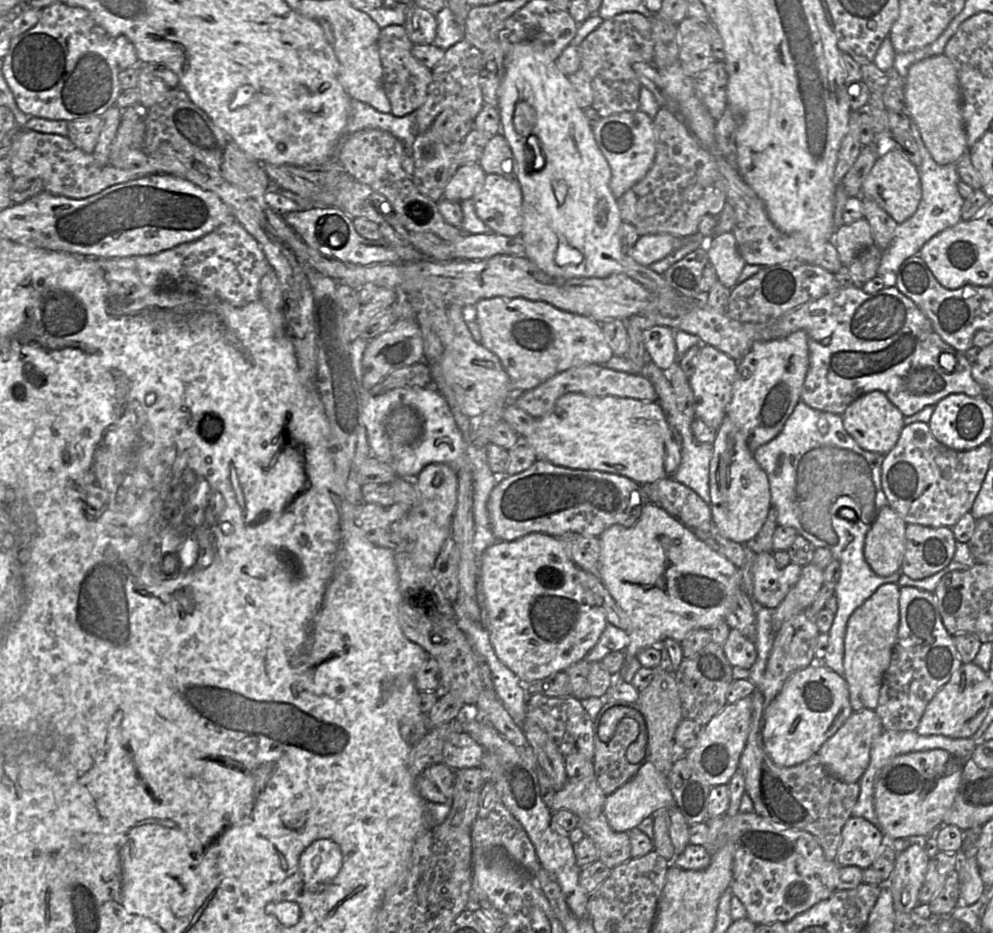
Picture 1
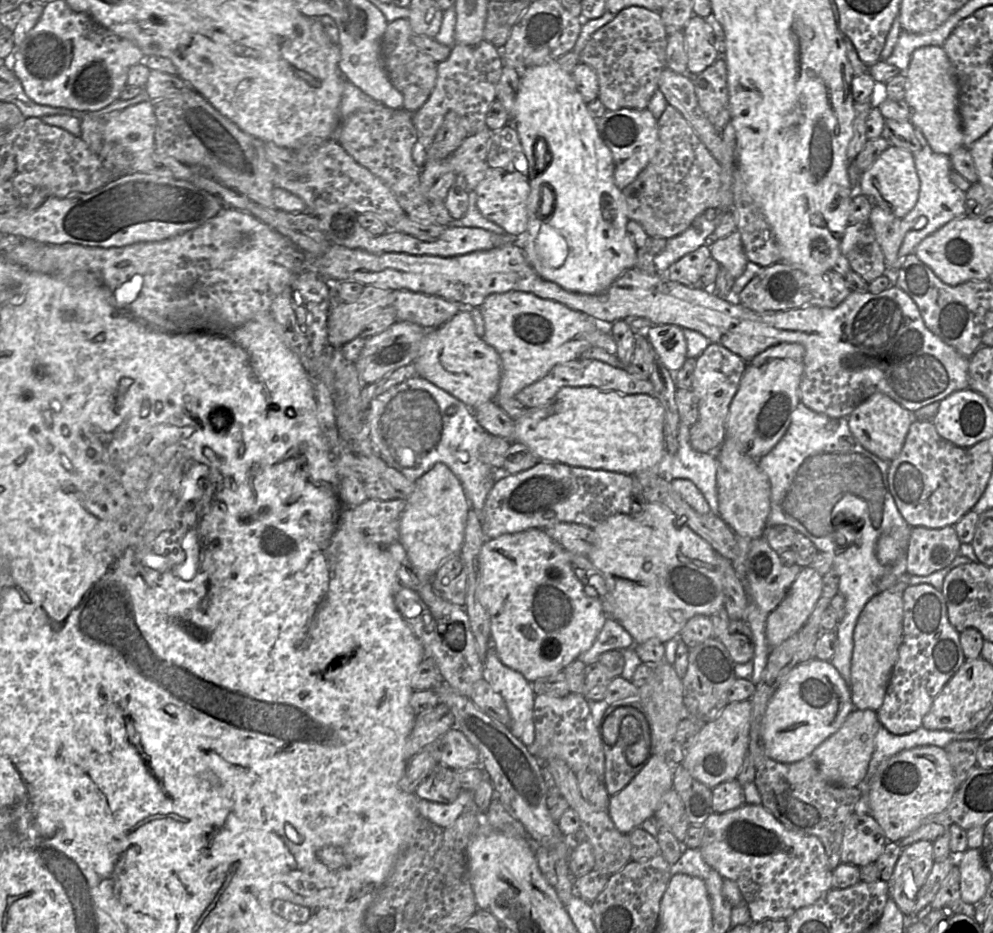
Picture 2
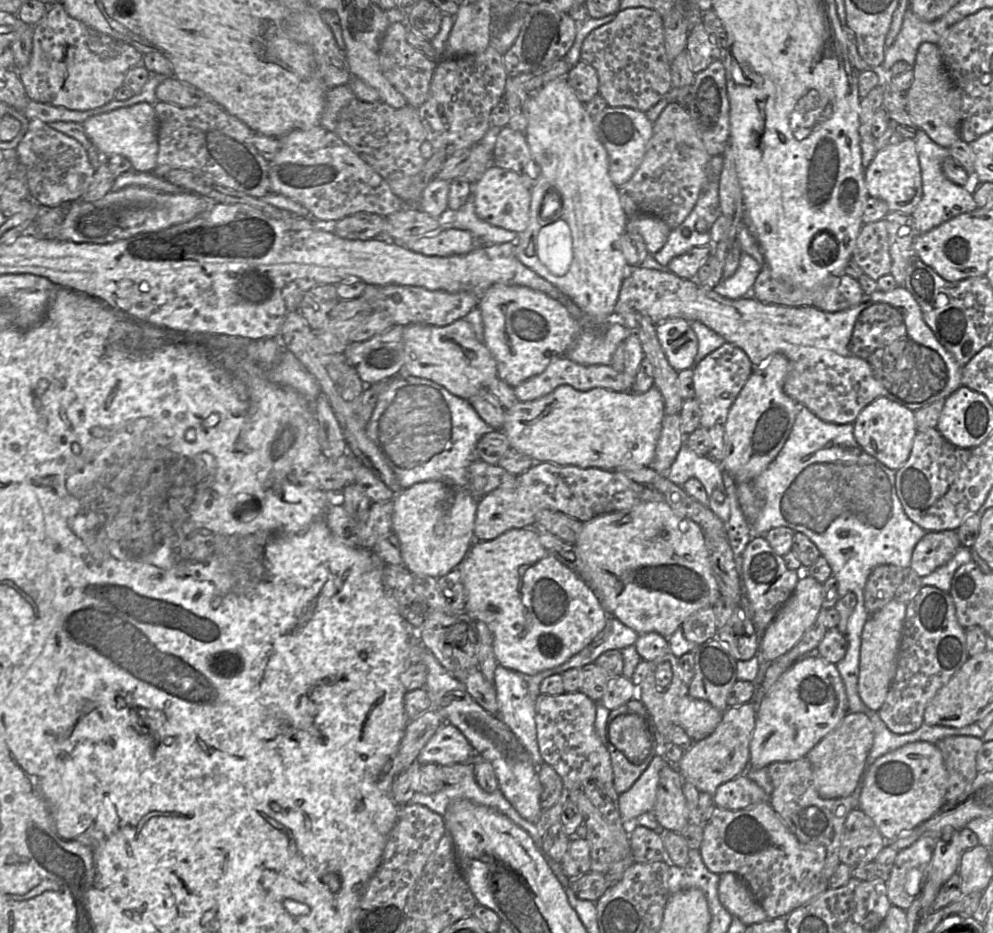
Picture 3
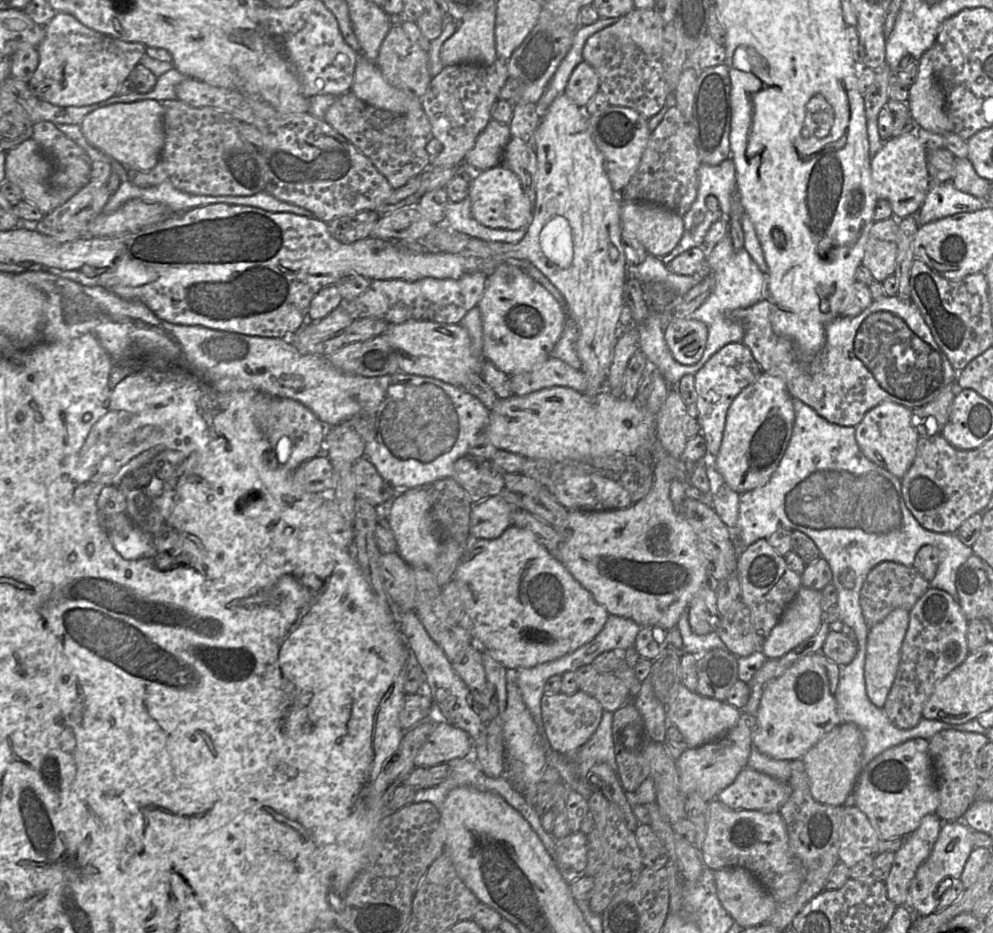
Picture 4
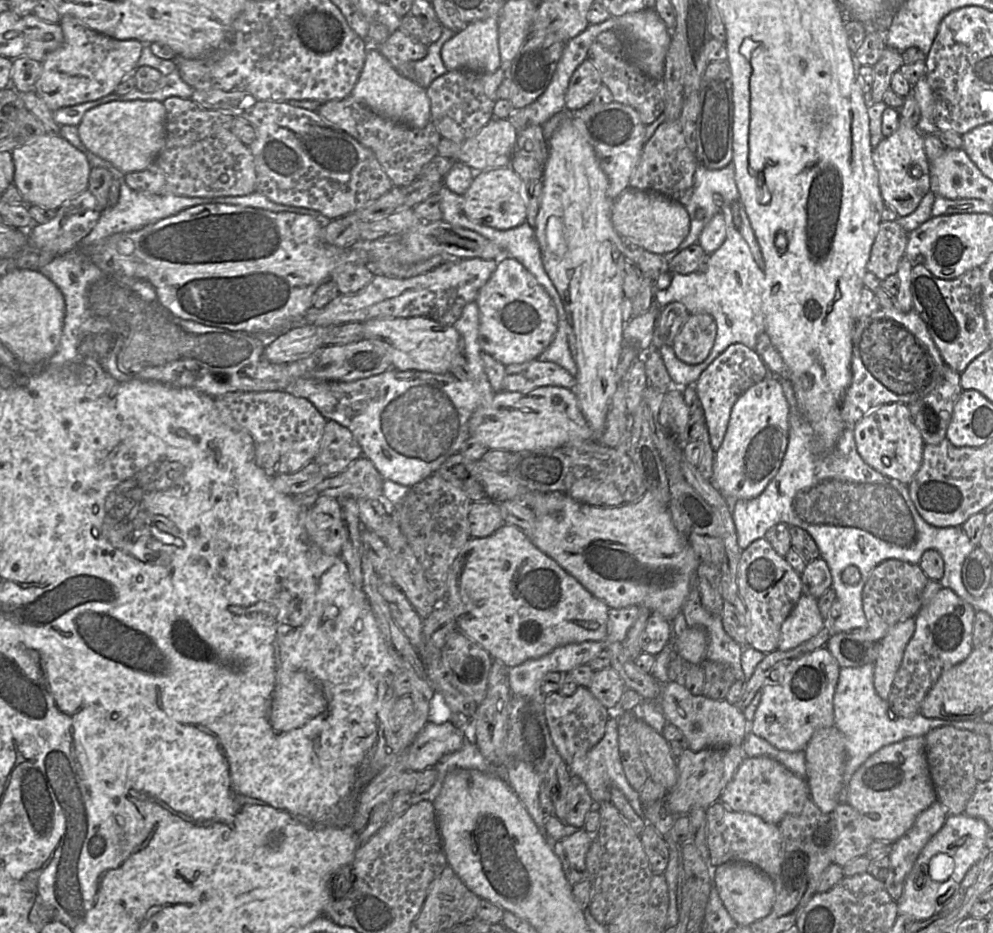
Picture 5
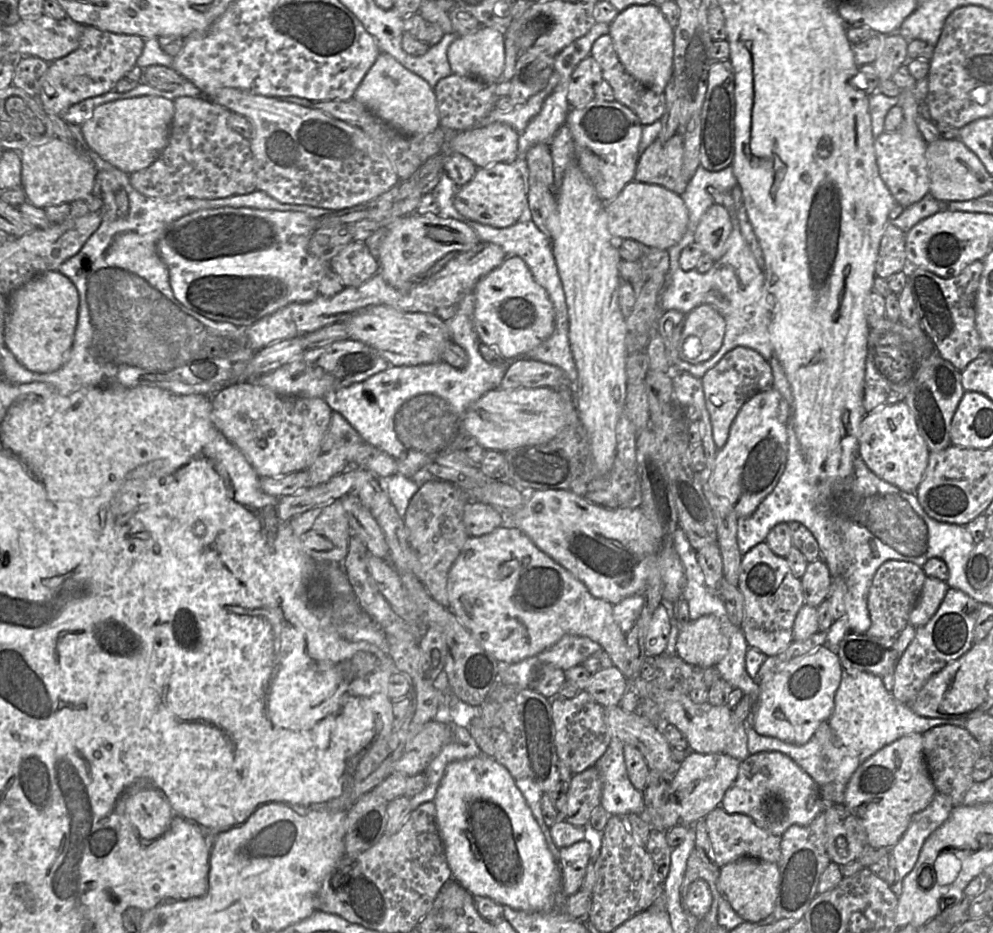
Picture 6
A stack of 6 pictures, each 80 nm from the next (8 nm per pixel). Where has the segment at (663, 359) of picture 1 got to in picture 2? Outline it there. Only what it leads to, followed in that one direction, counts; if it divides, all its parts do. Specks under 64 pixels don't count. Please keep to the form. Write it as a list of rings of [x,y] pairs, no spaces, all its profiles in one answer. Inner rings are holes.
[[[659,324],[650,326],[644,333],[664,366],[673,373],[677,372],[688,358],[683,328]]]

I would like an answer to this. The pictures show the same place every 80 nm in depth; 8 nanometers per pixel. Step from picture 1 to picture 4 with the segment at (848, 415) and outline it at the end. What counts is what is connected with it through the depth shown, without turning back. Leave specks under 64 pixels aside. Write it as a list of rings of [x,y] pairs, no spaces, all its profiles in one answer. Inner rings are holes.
[[[889,401],[881,402],[867,411],[855,427],[855,438],[861,452],[899,479],[906,474],[915,459],[919,437],[912,423],[912,410]]]

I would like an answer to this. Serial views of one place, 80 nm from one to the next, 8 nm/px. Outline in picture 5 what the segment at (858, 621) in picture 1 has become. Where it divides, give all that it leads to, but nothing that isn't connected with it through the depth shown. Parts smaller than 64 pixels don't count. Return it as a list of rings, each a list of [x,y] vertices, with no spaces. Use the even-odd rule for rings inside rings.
[[[914,618],[893,626],[878,642],[874,665],[874,687],[880,698],[888,700],[895,675],[901,665],[904,650],[915,631]]]

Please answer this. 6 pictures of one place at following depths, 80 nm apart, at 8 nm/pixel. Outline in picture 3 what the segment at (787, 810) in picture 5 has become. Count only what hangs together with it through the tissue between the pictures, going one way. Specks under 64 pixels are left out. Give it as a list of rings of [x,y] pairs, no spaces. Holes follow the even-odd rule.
[[[744,773],[721,784],[714,793],[713,800],[717,807],[738,811],[755,804],[768,803],[769,795]]]

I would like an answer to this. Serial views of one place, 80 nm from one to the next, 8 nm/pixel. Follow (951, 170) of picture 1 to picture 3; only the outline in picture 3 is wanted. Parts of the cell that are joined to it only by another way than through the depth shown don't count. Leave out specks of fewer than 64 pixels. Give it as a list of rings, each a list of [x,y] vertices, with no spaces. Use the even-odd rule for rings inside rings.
[[[918,129],[914,138],[922,174],[922,199],[911,214],[917,235],[924,234],[950,219],[977,208],[973,195],[966,188],[951,182],[942,171],[943,161],[950,156],[948,148],[941,147],[930,139],[925,131]]]

